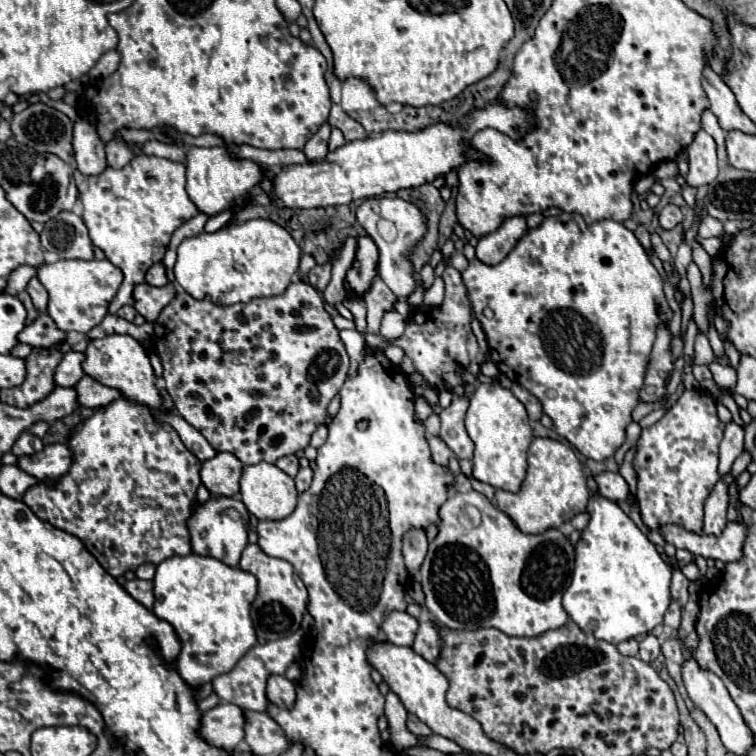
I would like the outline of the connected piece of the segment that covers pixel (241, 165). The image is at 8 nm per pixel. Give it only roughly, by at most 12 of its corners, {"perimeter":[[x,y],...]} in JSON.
{"perimeter":[[147,141],[143,153],[187,161],[187,195],[209,217],[263,177],[227,149]]}

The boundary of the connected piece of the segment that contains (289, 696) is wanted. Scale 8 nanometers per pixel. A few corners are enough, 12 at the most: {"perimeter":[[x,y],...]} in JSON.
{"perimeter":[[283,675],[267,681],[267,699],[277,707],[291,707],[295,683]]}

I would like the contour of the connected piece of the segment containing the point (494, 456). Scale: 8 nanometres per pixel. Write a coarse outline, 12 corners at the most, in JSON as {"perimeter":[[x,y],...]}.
{"perimeter":[[479,383],[465,427],[473,479],[517,493],[533,429],[523,403]]}

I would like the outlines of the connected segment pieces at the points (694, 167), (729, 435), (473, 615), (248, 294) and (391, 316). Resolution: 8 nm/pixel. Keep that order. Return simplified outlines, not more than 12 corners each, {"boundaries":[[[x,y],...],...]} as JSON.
{"boundaries":[[[699,131],[689,153],[687,185],[705,187],[717,175],[713,137]],[[727,423],[719,453],[719,475],[743,453],[743,427]],[[453,493],[419,569],[445,627],[569,619],[573,545]],[[253,219],[181,241],[191,297],[235,305],[281,295],[301,249]],[[387,311],[381,321],[381,335],[387,341],[403,333],[405,319],[397,311]]]}

